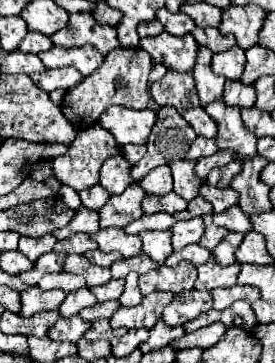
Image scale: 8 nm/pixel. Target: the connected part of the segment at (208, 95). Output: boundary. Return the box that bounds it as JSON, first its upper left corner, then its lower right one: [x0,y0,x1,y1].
[192,49,226,107]

